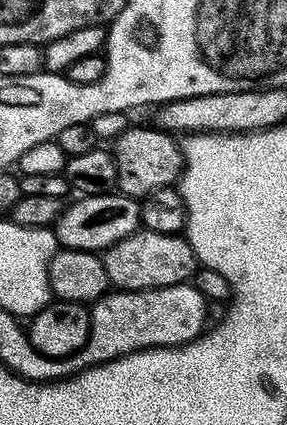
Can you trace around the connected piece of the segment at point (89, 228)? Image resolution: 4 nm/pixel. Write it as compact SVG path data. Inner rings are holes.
M118 190L102 192L100 196L80 195L72 204L68 203L64 207L53 225L58 245L96 254L121 242L121 238L140 231L140 228L139 200L134 196L125 196Z

